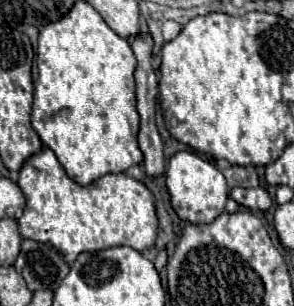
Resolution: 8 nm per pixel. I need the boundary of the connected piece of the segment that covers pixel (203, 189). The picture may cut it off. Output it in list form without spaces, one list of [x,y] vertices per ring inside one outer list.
[[[182,151],[170,157],[166,167],[166,187],[176,215],[192,225],[212,223],[224,211],[224,205],[228,201],[228,185],[224,175],[210,161],[190,151]]]

